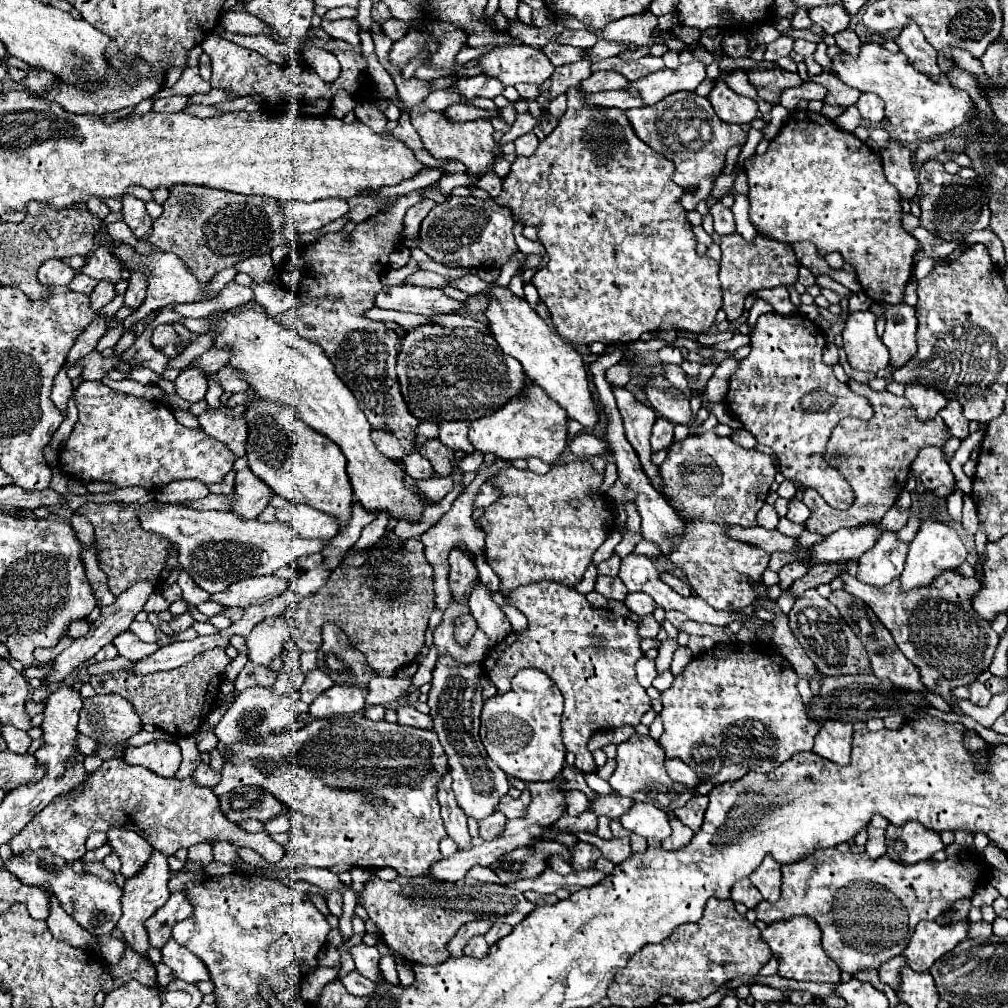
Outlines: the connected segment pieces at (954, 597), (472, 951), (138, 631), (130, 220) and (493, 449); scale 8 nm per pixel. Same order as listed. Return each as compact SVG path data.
M947 569L941 575L937 575L937 579L933 579L933 583L929 587L915 587L915 589L901 589L899 579L893 579L891 583L883 585L883 587L875 587L875 585L867 585L861 583L859 579L851 577L849 573L841 575L841 579L845 581L845 587L849 593L857 595L859 599L863 599L879 617L879 621L891 631L897 647L903 651L903 655L917 665L919 673L921 673L921 683L925 685L927 691L941 695L947 703L953 705L953 709L959 713L959 709L955 707L955 697L951 695L951 689L961 687L961 685L971 685L993 661L995 655L995 647L999 643L999 635L991 629L987 619L981 619L981 615L977 615L971 607L973 595L979 593L979 581L961 575L957 569Z
M471 937L469 943L463 947L463 953L465 955L477 957L477 959L481 959L487 951L489 951L489 945L487 945L487 941L483 937Z
M133 621L129 629L131 629L141 641L145 641L145 643L153 643L153 641L155 641L155 629L153 629L153 625L151 625L149 621L145 621L145 623Z
M125 197L123 199L123 221L129 225L133 235L137 239L145 237L153 225L151 215L145 209L145 203L135 197Z
M529 383L523 393L525 395L521 399L513 399L497 413L493 413L485 419L473 421L471 429L469 429L469 441L473 443L473 447L477 451L493 453L495 457L505 459L505 461L539 457L541 461L555 465L569 443L567 411L561 409L559 403L553 403L553 399L549 399L533 383Z

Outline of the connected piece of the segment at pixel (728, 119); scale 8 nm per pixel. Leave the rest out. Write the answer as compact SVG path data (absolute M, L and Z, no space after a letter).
M720 73L720 77L716 79L717 87L711 91L709 101L715 109L715 113L719 115L721 121L725 123L751 123L757 117L757 101L755 99L747 99L747 97L737 97L724 80L730 73Z

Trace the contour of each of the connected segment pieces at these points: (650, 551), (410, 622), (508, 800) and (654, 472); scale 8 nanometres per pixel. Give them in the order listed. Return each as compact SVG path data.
M643 539L634 548L633 553L636 555L644 555L648 558L657 557L660 552L658 548L651 542Z
M397 535L383 537L381 543L385 551L369 563L369 567L337 567L327 583L305 597L293 611L289 611L289 629L291 639L295 639L299 651L317 651L323 643L321 629L325 623L335 623L343 629L351 645L355 645L363 655L369 669L379 677L393 677L399 667L409 665L417 659L419 649L425 645L425 629L431 611L435 609L435 591L433 591L433 569L423 555L421 539L399 539Z
M523 791L519 799L513 799L513 797L509 797L509 795L501 797L501 803L497 805L497 811L501 811L507 819L513 819L513 817L525 815L527 805L529 805L529 793Z
M611 387L619 413L623 417L625 423L625 433L627 433L627 441L633 445L633 449L639 455L641 467L645 471L645 475L651 479L651 485L663 493L663 481L659 475L659 467L651 461L651 445L649 445L649 437L651 437L651 427L657 419L655 411L647 405L643 405L641 401L635 399L635 395L631 391L627 391L625 387Z

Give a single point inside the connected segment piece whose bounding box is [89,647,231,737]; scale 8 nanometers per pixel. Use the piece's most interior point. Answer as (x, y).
(177, 702)

